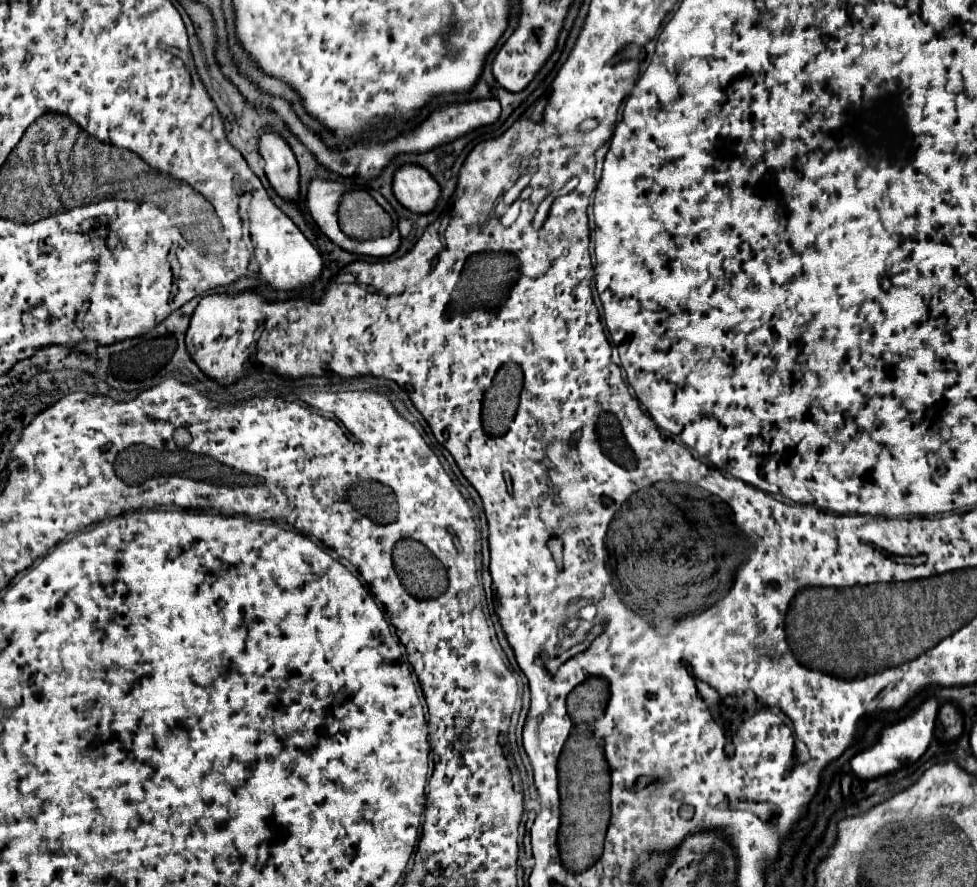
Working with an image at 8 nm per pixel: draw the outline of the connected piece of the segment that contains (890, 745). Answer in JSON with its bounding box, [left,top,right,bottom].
[851,698,939,780]

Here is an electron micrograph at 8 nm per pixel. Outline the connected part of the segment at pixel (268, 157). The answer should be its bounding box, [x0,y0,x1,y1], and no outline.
[259,132,299,202]

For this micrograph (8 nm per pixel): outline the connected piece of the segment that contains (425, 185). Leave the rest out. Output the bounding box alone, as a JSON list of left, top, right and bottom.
[393,164,441,214]

